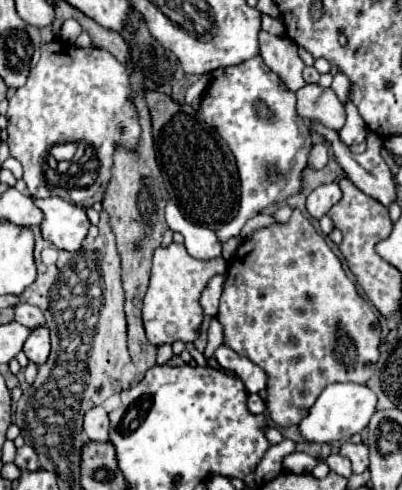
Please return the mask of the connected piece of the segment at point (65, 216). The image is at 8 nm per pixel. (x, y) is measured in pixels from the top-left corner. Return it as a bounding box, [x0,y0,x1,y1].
[35,198,91,252]

